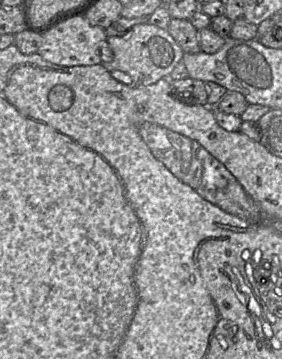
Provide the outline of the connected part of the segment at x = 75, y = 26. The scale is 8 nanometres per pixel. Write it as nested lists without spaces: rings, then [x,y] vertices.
[[[85,16],[69,17],[53,23],[42,31],[42,44],[38,54],[48,62],[60,66],[89,66],[103,63],[100,56],[101,42],[106,41],[104,28],[94,26]]]

